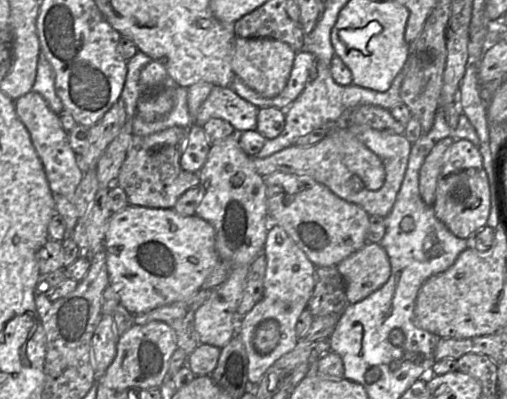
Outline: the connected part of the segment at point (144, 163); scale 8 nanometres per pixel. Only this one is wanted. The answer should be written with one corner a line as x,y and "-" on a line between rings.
176,126
147,136
133,134
126,158
115,181
115,185
126,193
130,205
171,209
185,191
199,186
198,173
187,172
180,166
188,130
189,128

